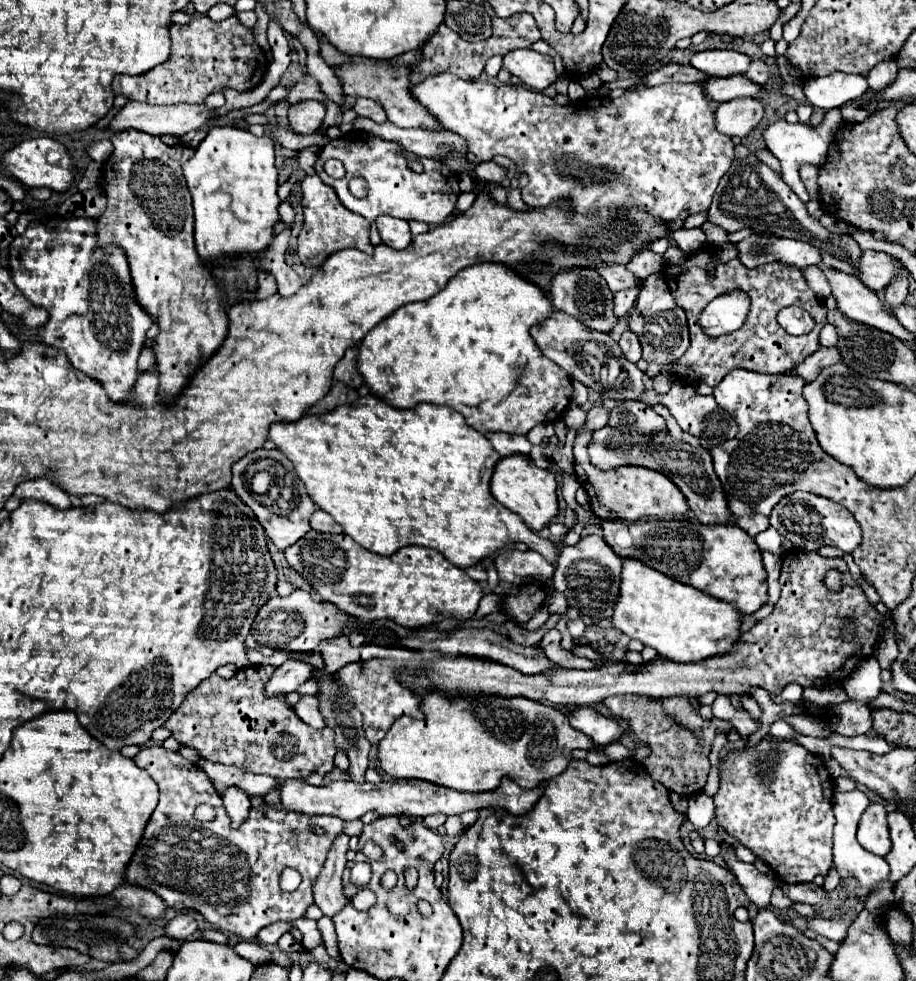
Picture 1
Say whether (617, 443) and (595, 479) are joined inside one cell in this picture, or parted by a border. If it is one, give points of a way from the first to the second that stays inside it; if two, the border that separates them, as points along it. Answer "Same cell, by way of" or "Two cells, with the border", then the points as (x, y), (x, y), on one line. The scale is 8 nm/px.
Two cells, with the border (591, 434), (587, 452), (595, 468), (607, 471), (619, 466), (631, 465), (658, 470), (671, 478), (681, 489), (681, 492)

